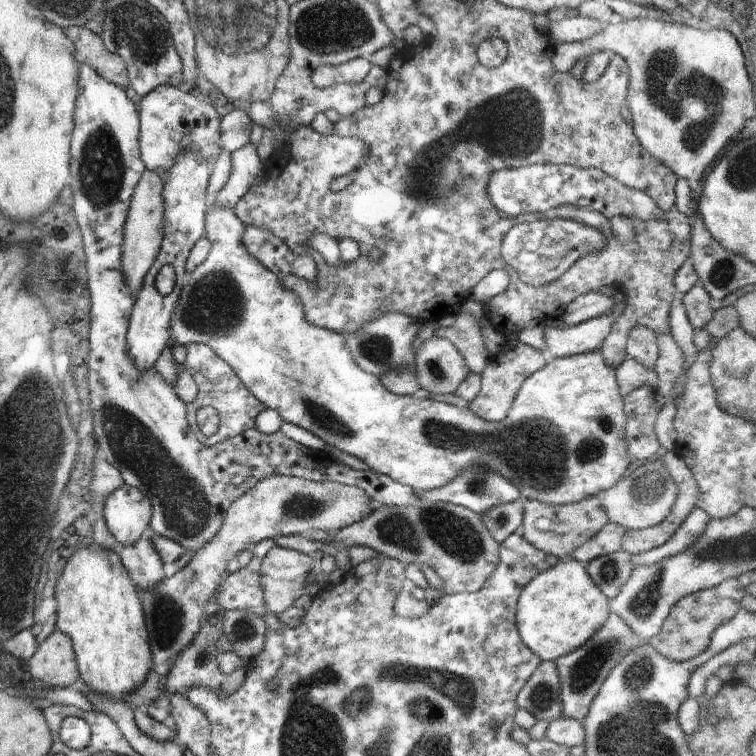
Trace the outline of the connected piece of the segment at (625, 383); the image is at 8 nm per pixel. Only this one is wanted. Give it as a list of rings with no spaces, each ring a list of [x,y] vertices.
[[[631,358],[625,360],[615,368],[616,382],[619,386],[620,396],[625,397],[638,389],[642,384],[655,384],[657,375],[651,365],[637,362]]]

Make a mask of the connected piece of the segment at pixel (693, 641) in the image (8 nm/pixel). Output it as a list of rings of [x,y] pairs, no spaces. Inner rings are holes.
[[[727,579],[718,586],[697,591],[678,600],[663,623],[661,632],[649,641],[659,654],[672,661],[686,661],[698,656],[710,646],[714,630],[733,620],[740,611],[746,592],[738,579]]]

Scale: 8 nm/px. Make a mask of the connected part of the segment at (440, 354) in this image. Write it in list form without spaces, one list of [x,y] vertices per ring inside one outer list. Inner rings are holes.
[[[433,337],[426,340],[416,353],[417,383],[420,391],[432,399],[445,400],[454,396],[460,383],[468,376],[468,368],[464,357],[447,338]]]

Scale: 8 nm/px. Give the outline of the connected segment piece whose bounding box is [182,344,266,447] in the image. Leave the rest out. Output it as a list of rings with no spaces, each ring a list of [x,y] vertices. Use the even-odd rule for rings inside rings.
[[[191,344],[187,345],[188,354],[182,367],[192,375],[197,386],[197,396],[188,406],[188,421],[190,430],[195,437],[207,447],[226,440],[226,438],[235,437],[244,431],[255,428],[255,420],[266,406],[244,386],[244,383],[234,374],[234,370],[226,364],[208,345]],[[202,406],[212,406],[218,411],[219,427],[216,434],[209,437],[204,436],[198,426],[194,424],[194,412]]]

